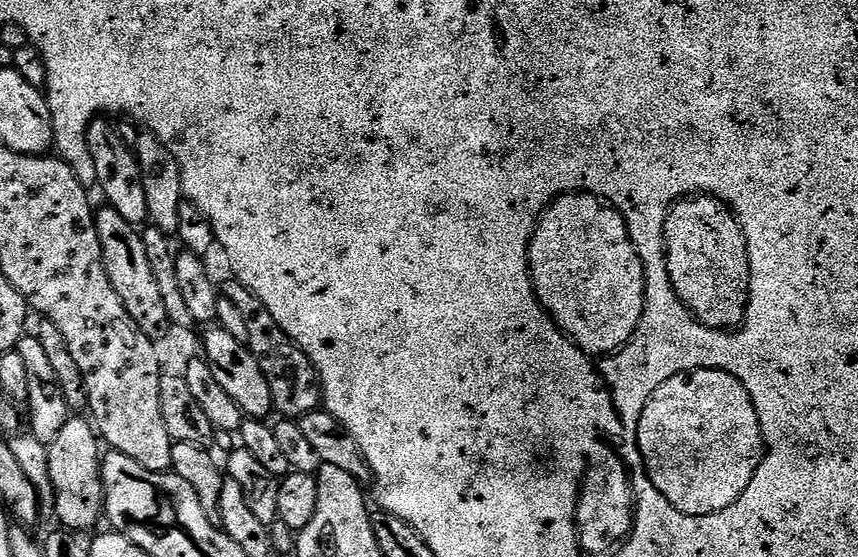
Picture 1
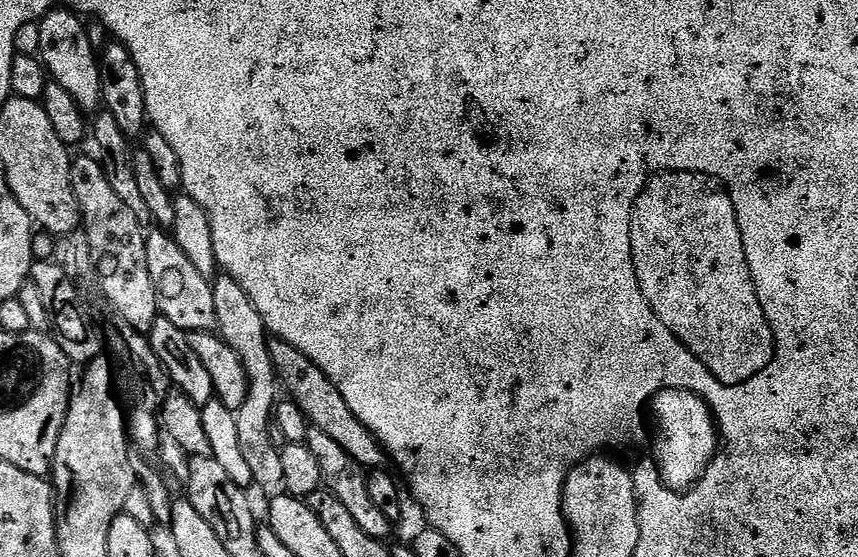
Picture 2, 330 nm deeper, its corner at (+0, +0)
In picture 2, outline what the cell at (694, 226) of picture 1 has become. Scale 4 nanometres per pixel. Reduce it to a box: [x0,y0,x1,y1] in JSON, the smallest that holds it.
[628,172,776,384]

